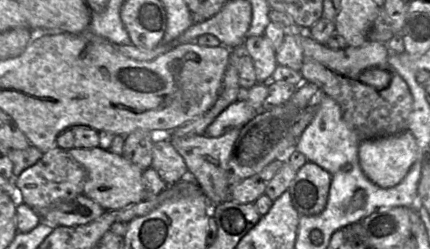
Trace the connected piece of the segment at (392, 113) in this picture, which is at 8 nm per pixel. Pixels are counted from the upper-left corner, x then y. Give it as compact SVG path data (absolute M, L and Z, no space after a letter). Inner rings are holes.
M289 30L303 50L303 65L300 73L305 81L316 84L320 92L333 98L340 106L343 119L360 142L393 136L408 130L409 115L413 109L411 91L388 62L390 50L387 45L376 41L367 41L363 46L344 49L331 49L315 41L306 30ZM372 67L386 70L391 74L388 87L376 90L359 80L361 73Z

